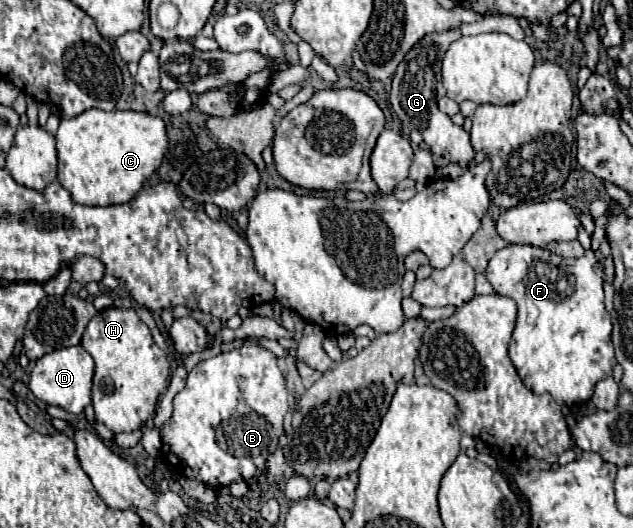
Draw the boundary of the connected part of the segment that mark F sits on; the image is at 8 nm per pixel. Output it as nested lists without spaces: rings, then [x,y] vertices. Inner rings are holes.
[[[507,245],[491,257],[485,277],[499,295],[511,297],[517,303],[519,315],[509,343],[509,357],[521,381],[533,393],[549,393],[557,403],[573,405],[589,401],[595,383],[609,377],[617,363],[611,343],[611,317],[603,307],[603,269],[595,253],[589,249],[589,263],[579,263],[579,259],[563,259],[543,247]]]

